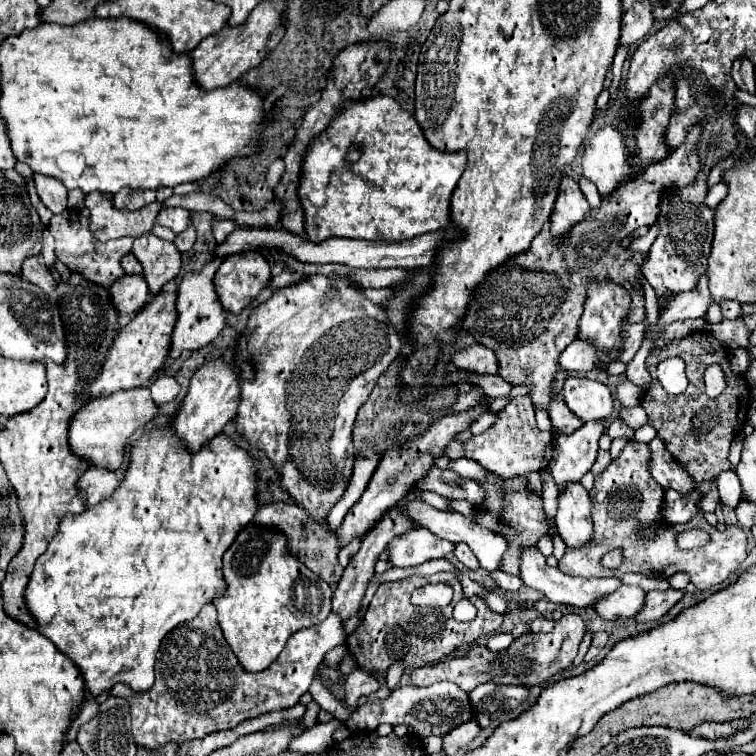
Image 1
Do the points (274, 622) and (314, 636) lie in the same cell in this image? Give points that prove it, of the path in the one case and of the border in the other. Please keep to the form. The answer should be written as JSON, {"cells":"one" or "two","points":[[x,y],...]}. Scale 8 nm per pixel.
{"cells":"two","points":[[280,654],[282,654],[282,652],[285,650],[287,641],[294,634],[298,633],[300,630],[307,630],[309,627],[322,623],[331,614]]}

